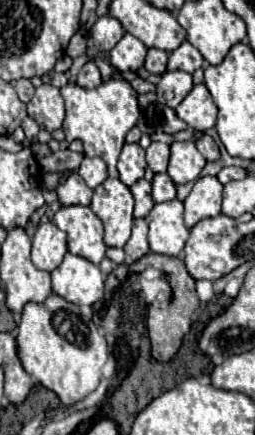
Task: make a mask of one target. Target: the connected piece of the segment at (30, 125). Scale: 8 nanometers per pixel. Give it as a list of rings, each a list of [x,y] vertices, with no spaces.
[[[27,116],[21,126],[23,130],[25,130],[25,134],[27,134],[27,138],[25,138],[25,142],[23,142],[23,148],[31,148],[33,140],[35,140],[35,136],[37,136],[37,132],[39,132],[39,125],[35,120]]]

